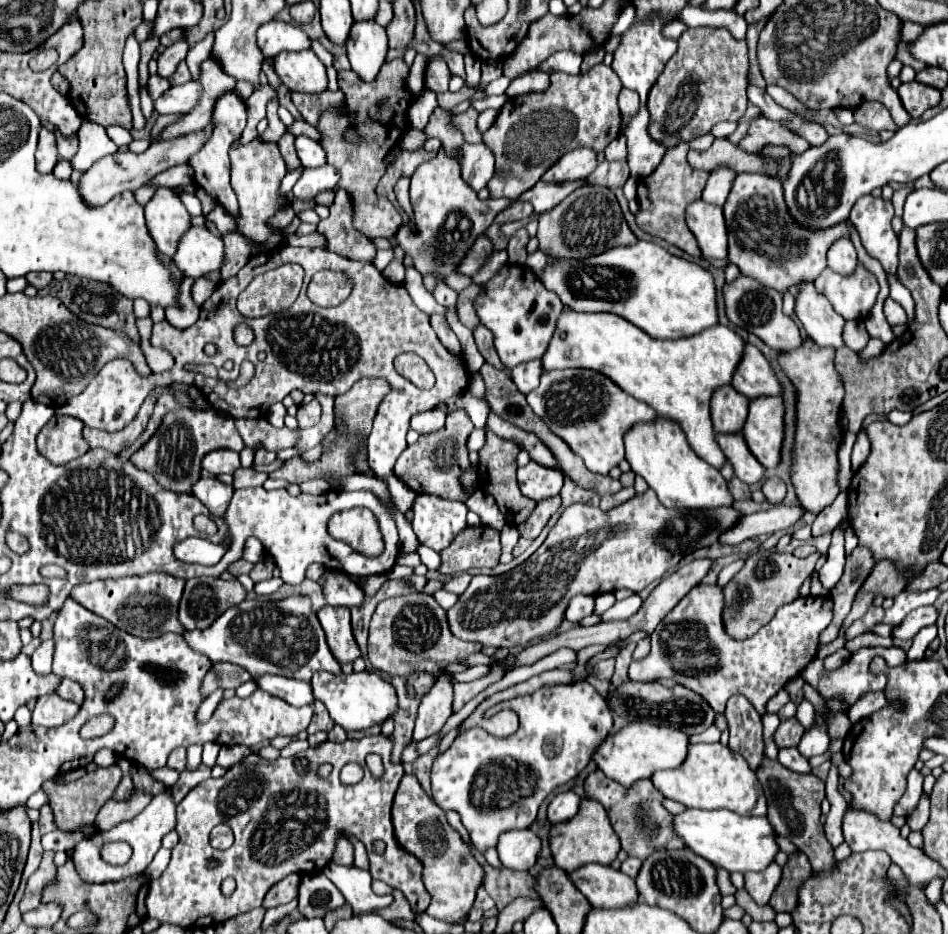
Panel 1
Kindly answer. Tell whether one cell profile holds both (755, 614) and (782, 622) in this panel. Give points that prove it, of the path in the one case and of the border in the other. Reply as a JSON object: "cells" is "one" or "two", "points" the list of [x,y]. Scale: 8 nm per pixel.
{"cells":"two","points":[[723,592],[723,629],[728,636],[739,641],[754,636],[762,626],[770,623],[770,620],[776,615],[778,608],[801,597]]}

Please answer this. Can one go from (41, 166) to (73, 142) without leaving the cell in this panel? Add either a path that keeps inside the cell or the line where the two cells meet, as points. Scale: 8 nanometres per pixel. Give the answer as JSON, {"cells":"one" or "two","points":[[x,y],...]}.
{"cells":"two","points":[[54,133],[57,140],[58,153],[61,159]]}

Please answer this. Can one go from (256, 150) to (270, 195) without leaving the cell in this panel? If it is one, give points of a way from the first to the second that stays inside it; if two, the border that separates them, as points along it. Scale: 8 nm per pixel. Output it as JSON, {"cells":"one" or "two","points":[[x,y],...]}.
{"cells":"one","points":[[269,170]]}

